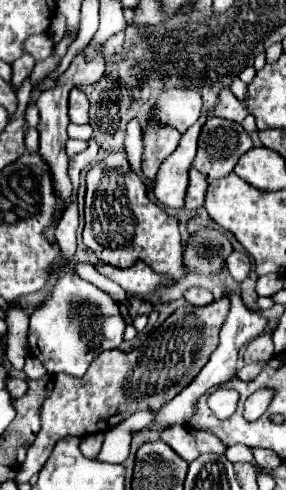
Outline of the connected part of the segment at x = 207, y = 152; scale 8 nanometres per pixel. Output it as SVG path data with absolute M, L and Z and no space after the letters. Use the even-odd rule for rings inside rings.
M210 116L198 138L194 168L198 168L208 182L224 178L234 170L238 158L250 148L252 140L242 124Z

